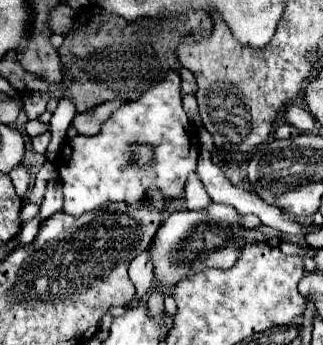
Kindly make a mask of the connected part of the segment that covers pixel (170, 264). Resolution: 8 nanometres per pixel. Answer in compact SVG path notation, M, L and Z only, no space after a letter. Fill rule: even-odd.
M211 203L207 207L207 211L175 211L159 227L159 231L149 247L149 259L153 263L157 287L167 295L191 271L199 273L207 267L229 269L239 259L239 253L243 247L245 247L245 229L243 229L243 225L239 221L239 213L233 205ZM205 235L209 235L209 243L207 243ZM211 239L223 239L223 247L213 249Z

